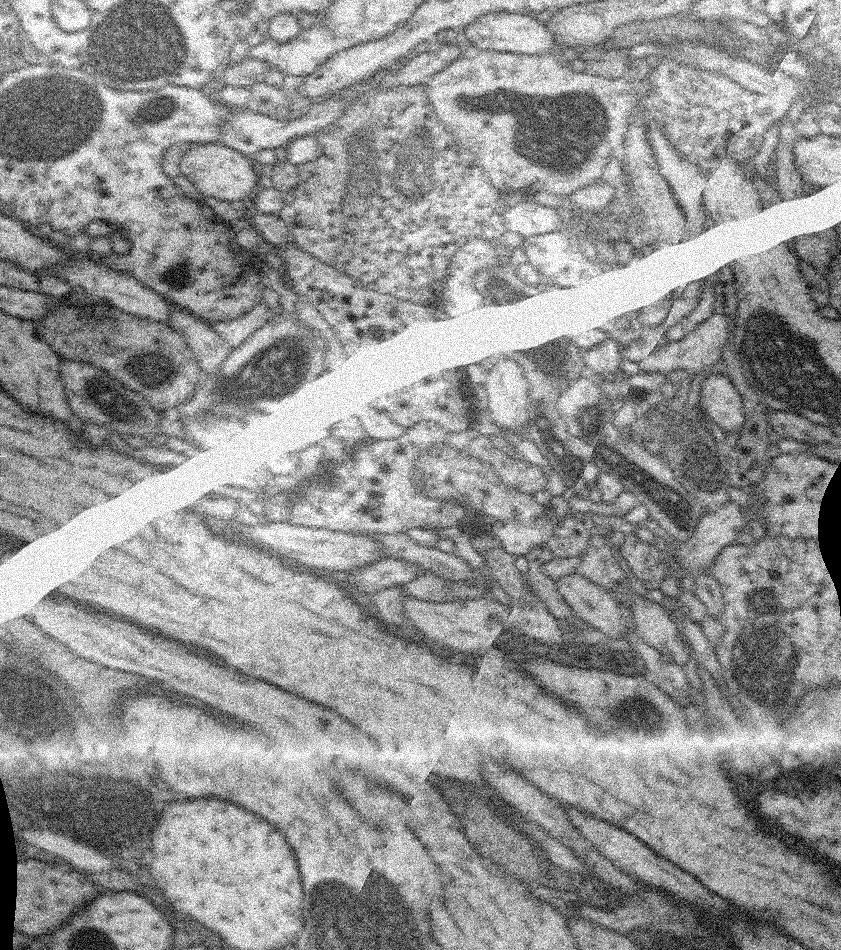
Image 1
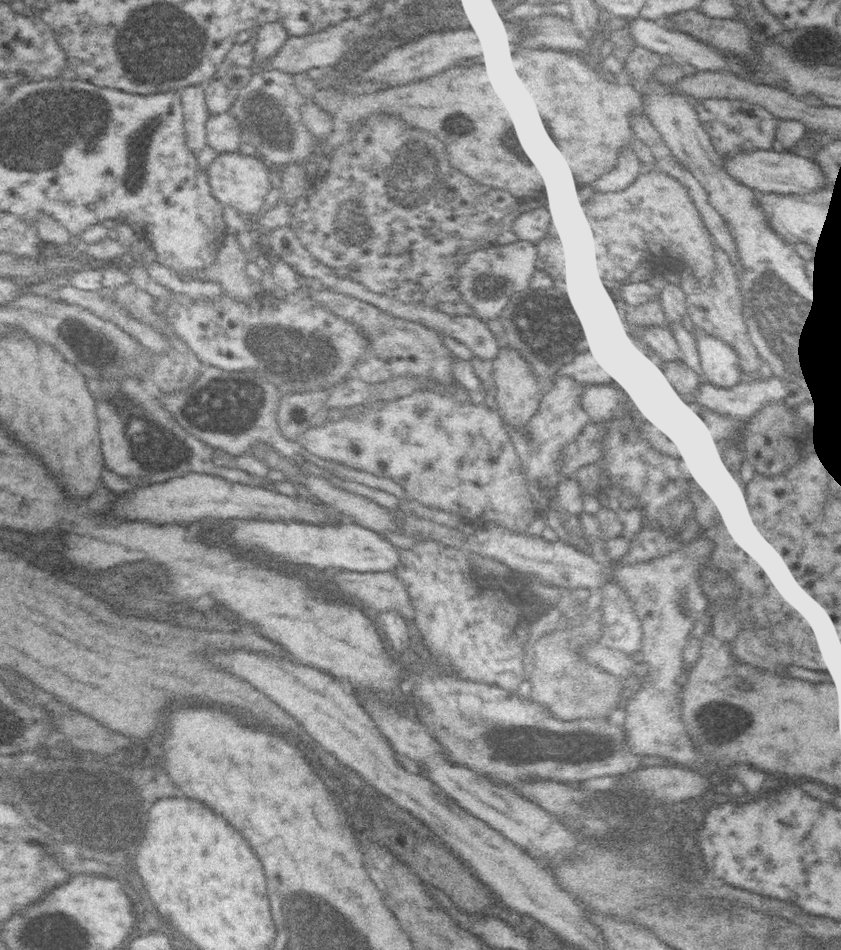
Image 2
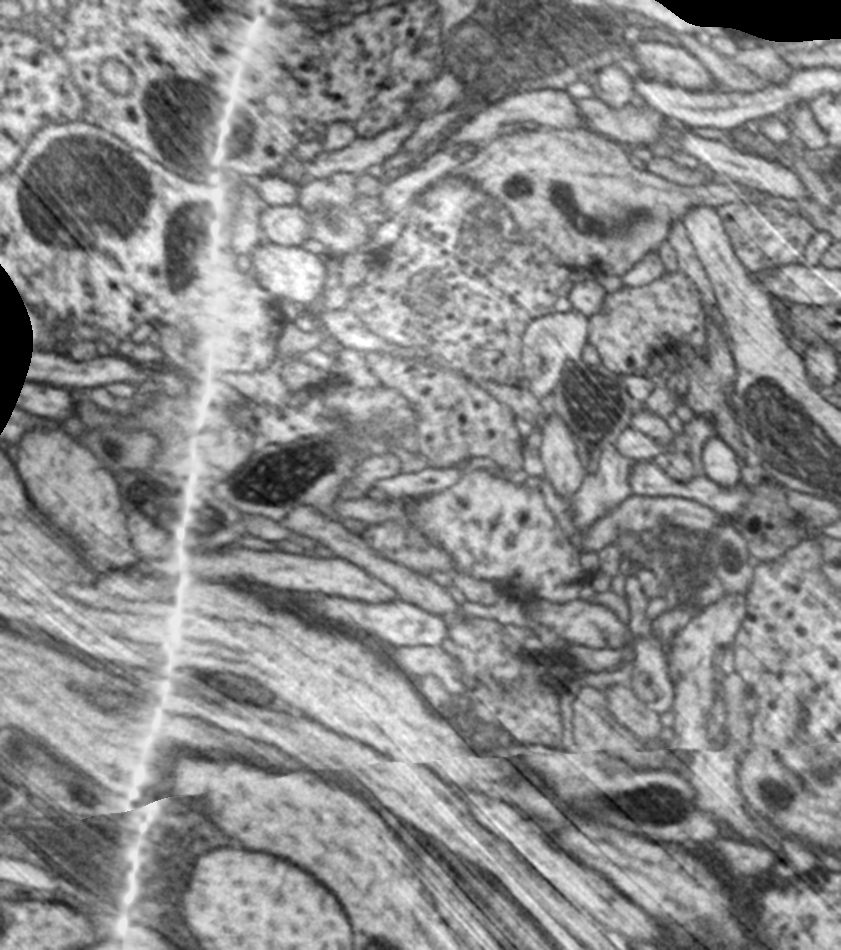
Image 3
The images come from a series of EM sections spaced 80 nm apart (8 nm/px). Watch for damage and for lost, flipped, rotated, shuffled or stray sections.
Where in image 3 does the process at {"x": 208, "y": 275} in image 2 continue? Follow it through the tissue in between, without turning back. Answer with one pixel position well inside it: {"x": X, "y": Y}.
{"x": 292, "y": 344}

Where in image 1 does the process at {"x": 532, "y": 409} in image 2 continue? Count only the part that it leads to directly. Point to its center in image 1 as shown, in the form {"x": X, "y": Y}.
{"x": 507, "y": 404}

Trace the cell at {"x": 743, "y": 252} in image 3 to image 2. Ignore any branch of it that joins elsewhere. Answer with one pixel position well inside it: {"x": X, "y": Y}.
{"x": 732, "y": 126}

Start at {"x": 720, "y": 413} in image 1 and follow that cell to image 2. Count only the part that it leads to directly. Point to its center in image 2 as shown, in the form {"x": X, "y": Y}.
{"x": 717, "y": 358}

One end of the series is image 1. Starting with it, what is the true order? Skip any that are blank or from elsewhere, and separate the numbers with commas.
1, 3, 2

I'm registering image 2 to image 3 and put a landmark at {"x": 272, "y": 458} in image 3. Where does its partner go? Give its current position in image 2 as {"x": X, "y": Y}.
{"x": 221, "y": 383}

